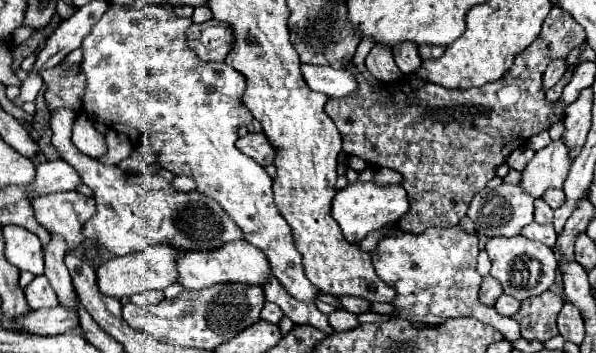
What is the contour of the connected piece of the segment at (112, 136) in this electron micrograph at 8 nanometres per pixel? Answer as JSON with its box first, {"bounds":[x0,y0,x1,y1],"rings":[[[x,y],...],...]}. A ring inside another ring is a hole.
{"bounds":[99,129,131,165],"rings":[[[111,129],[105,135],[105,139],[107,139],[107,145],[109,145],[109,151],[107,151],[105,157],[99,159],[101,163],[117,165],[119,161],[123,161],[123,159],[127,159],[131,155],[131,143],[129,143],[129,139],[123,133],[117,133],[117,131]]]}

